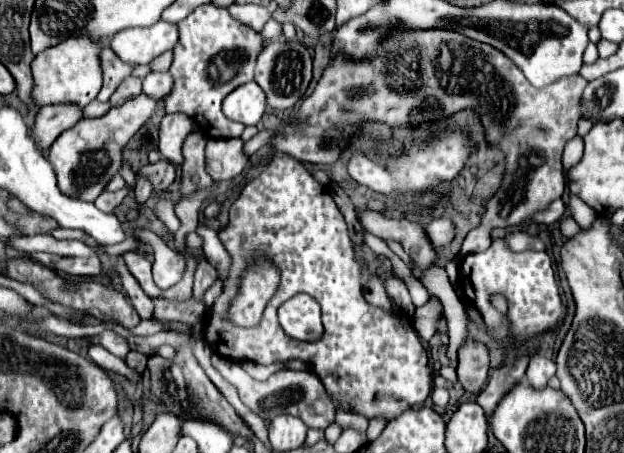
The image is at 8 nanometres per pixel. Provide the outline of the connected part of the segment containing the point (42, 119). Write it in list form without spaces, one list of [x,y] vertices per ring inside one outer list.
[[[71,103],[45,105],[35,115],[31,125],[31,135],[37,141],[37,147],[49,147],[65,129],[73,127],[79,119],[83,119],[83,107]]]

